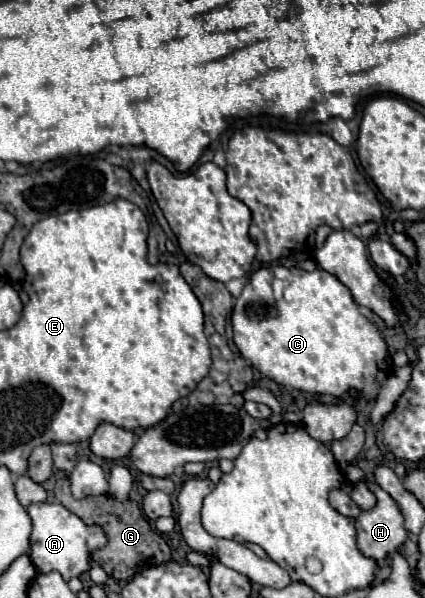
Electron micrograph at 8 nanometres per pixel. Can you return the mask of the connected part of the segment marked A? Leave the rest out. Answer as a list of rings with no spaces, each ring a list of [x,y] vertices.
[[[35,503],[29,505],[29,517],[33,521],[31,533],[31,561],[41,573],[59,571],[65,581],[81,577],[89,571],[91,555],[107,545],[107,533],[101,525],[87,525],[81,517],[65,509],[61,503]]]

